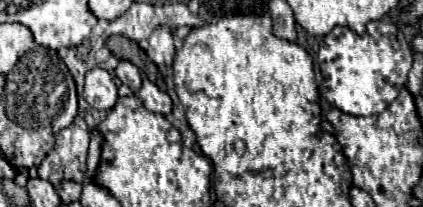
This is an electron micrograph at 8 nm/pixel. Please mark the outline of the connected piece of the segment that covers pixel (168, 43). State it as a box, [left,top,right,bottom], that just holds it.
[148,26,174,66]

